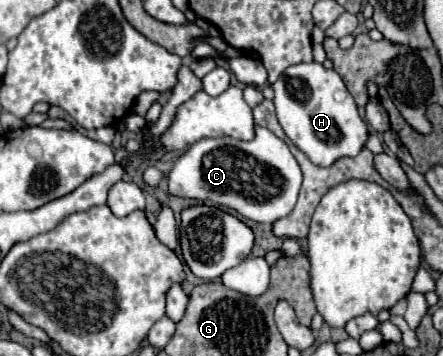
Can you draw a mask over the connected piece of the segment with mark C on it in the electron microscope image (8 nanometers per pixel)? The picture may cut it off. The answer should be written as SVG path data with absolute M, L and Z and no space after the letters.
M256 126L256 136L248 142L236 140L236 138L204 138L196 144L192 144L174 164L174 168L168 174L168 190L174 196L186 196L196 198L198 202L206 202L210 206L230 206L238 210L244 218L274 224L276 220L288 216L292 208L296 206L296 198L302 186L302 170L292 156L290 148L284 140L280 140L274 132L268 128Z

